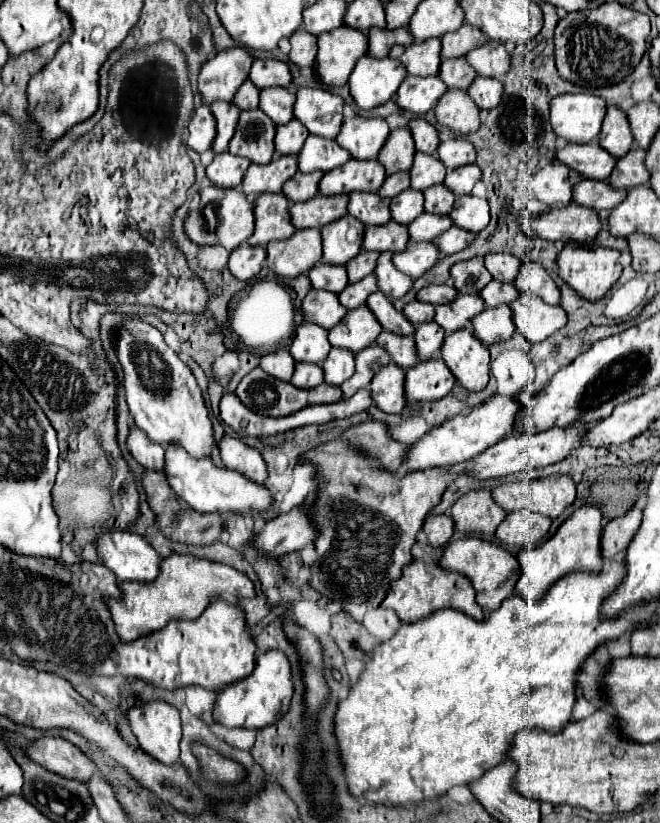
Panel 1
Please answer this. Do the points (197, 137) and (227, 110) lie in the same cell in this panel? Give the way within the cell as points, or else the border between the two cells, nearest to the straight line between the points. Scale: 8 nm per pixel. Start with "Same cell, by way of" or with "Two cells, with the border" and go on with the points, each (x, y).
Two cells, with the border (209, 105), (211, 113), (214, 115), (215, 118), (216, 127), (216, 135), (214, 138), (214, 142), (212, 142), (211, 150)

